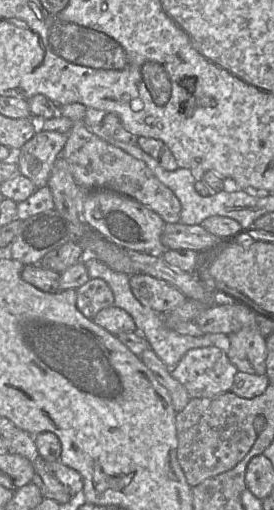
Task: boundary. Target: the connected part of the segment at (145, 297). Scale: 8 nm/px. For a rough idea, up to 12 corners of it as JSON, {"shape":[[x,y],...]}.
{"shape":[[145,273],[129,278],[134,296],[164,312],[187,297],[175,286]]}

